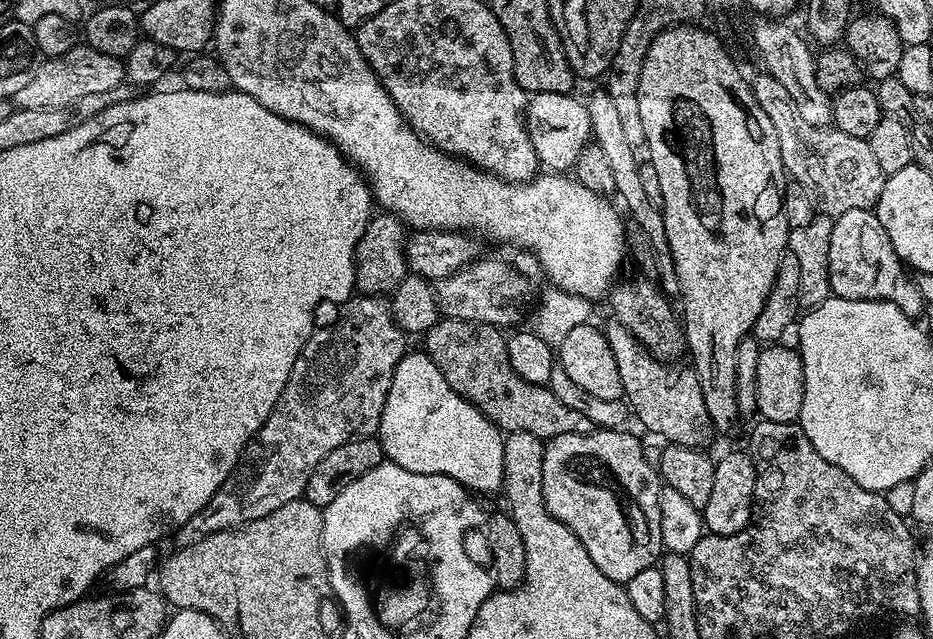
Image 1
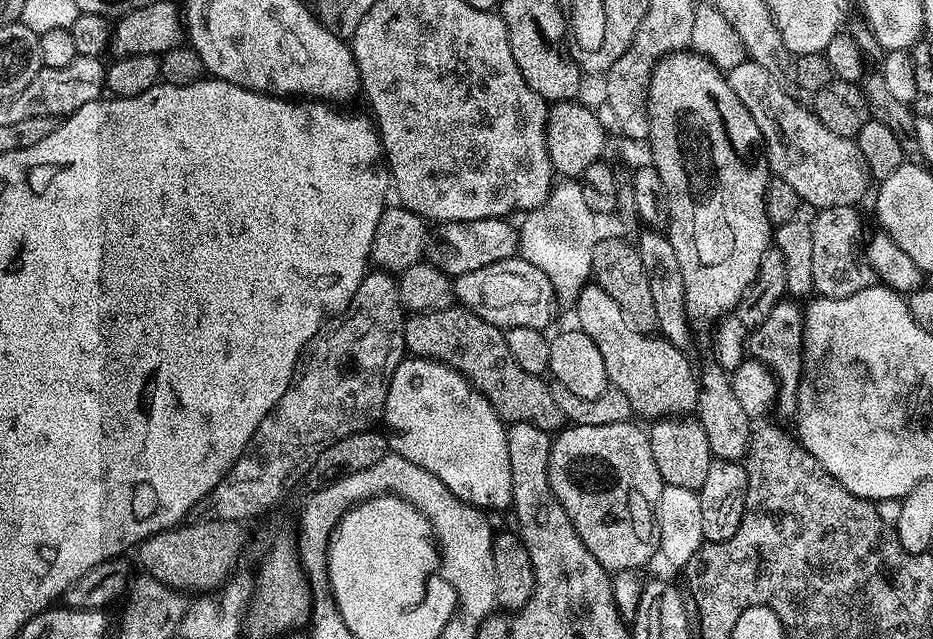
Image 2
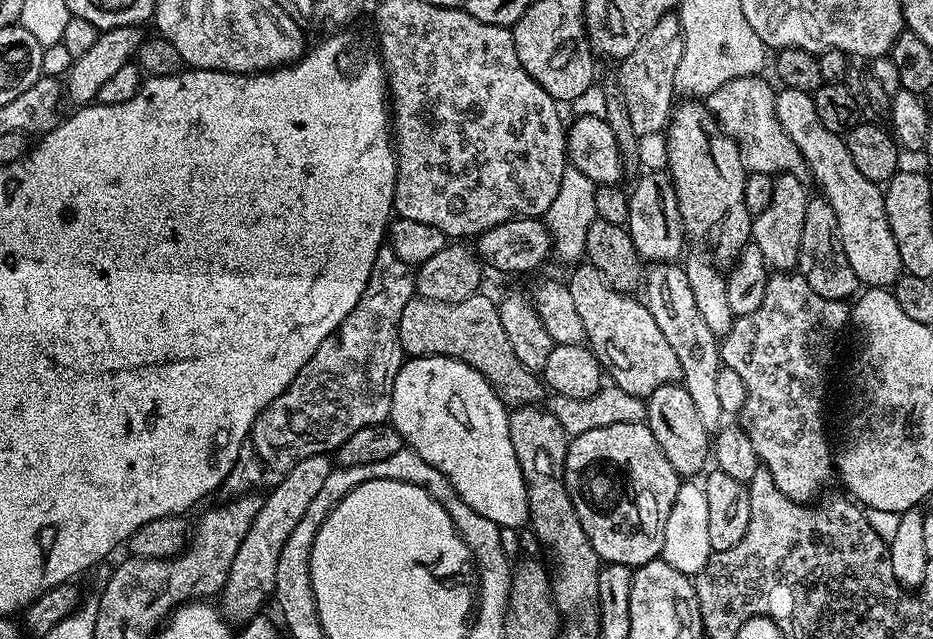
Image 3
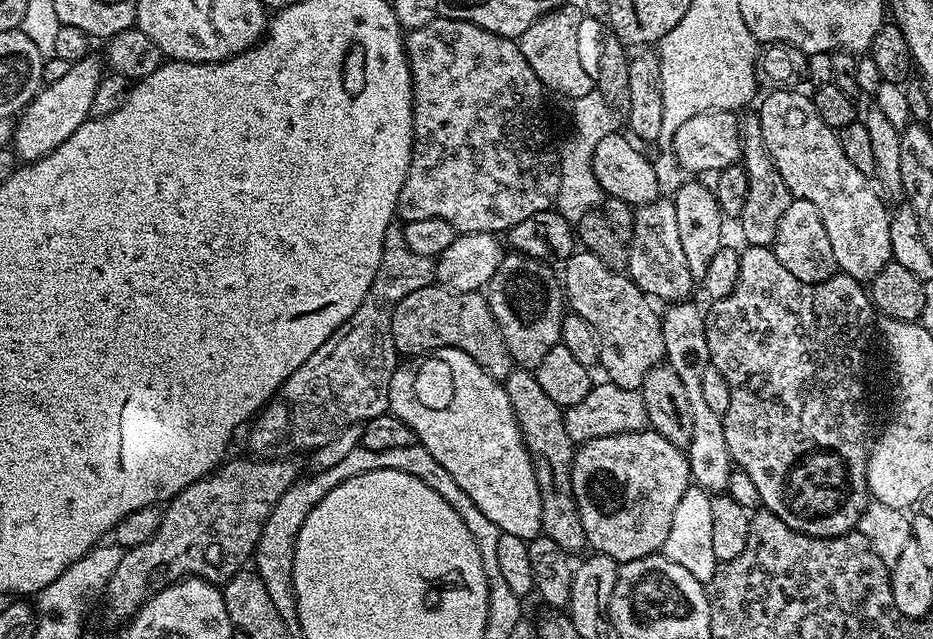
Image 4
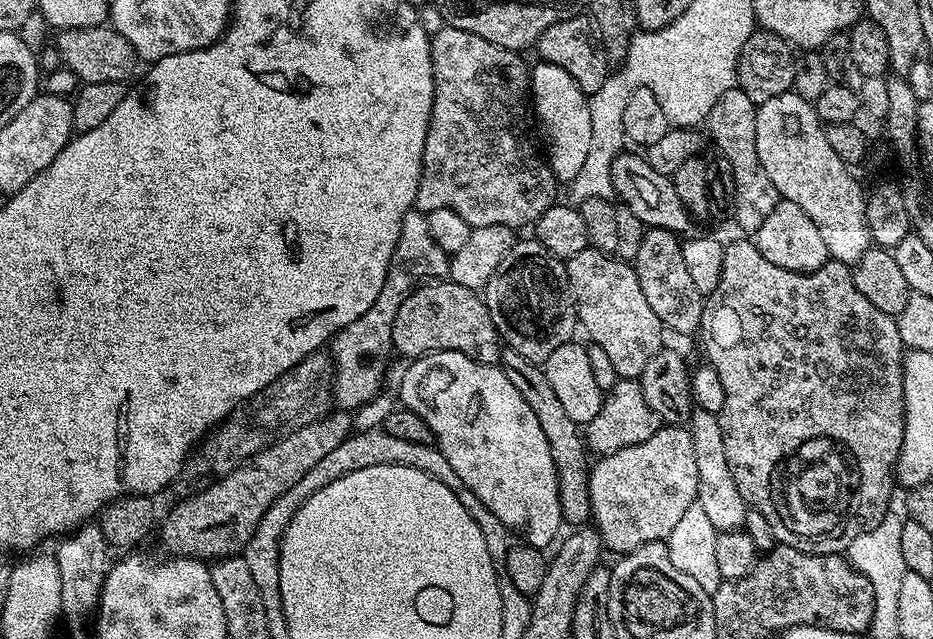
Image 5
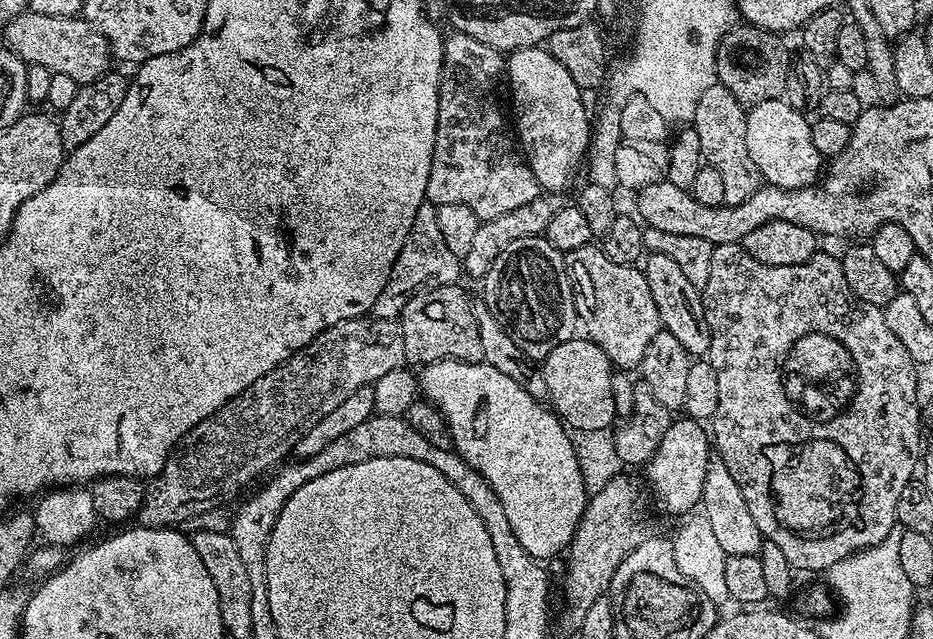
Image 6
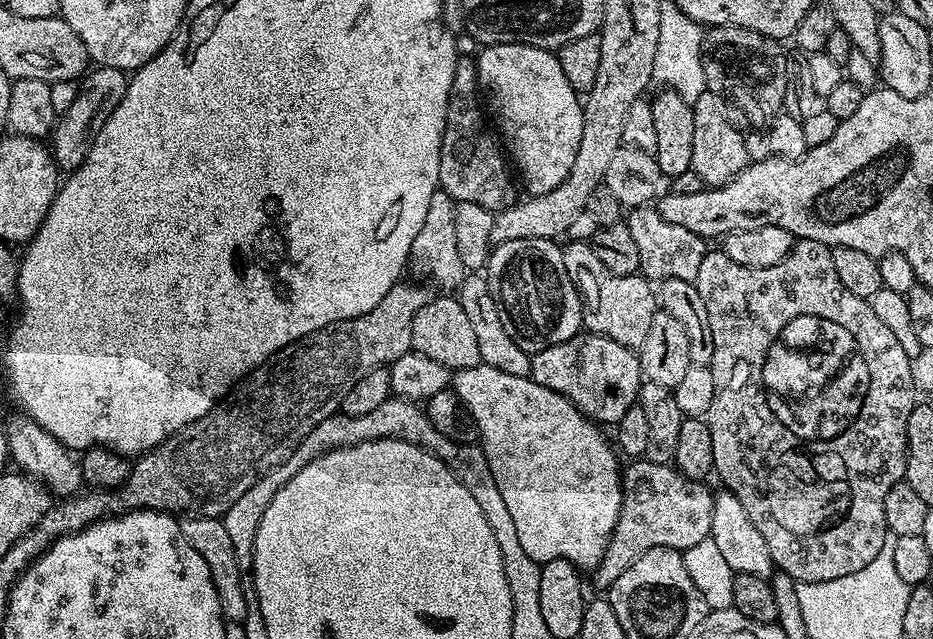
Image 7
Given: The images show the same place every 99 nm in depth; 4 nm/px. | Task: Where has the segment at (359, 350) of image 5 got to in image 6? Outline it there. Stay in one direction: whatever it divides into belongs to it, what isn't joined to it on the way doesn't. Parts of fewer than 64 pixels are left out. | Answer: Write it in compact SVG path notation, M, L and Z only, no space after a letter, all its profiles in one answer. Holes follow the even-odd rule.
M424 203L418 206L418 214L414 218L414 226L410 226L410 234L398 250L398 258L390 270L390 278L386 286L382 286L382 294L374 302L371 315L387 320L395 320L417 292L455 284L462 276L462 260L451 252L450 246L442 239L442 230L438 226L437 205Z

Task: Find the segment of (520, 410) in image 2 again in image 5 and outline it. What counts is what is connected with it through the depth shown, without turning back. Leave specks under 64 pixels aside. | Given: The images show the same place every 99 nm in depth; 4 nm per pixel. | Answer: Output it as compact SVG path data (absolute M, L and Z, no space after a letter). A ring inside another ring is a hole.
M445 278L421 284L405 298L402 306L398 306L392 327L392 347L407 358L454 350L483 364L496 364L500 359L502 341L481 293Z

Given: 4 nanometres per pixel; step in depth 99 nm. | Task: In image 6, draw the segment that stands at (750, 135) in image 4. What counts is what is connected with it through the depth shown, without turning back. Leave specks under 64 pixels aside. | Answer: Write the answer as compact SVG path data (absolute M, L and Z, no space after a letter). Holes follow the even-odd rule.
M719 82L710 86L710 90L698 98L698 110L694 110L690 127L698 134L700 154L705 164L712 164L718 174L722 174L722 183L726 189L725 204L741 204L746 198L762 187L762 177L758 166L750 159L750 150L746 150L746 118L745 105L726 86Z

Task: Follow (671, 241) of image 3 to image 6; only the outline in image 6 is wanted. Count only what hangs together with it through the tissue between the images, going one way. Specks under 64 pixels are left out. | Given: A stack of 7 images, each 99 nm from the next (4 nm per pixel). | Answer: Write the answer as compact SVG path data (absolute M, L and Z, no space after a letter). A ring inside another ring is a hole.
M651 253L643 261L642 271L650 286L650 294L654 294L654 306L658 306L663 331L674 334L674 338L678 338L678 342L682 342L689 357L707 357L710 346L710 326L706 322L701 289L695 288L686 279L686 274L682 274L678 262L666 258L666 254Z

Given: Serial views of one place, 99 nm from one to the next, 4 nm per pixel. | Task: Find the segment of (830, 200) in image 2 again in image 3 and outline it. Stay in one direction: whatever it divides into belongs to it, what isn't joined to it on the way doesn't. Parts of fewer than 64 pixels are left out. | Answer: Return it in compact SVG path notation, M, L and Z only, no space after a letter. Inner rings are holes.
M743 76L742 78L732 79L726 82L725 86L719 87L708 97L705 97L704 105L713 115L715 121L723 128L723 133L732 137L740 145L740 150L744 158L745 169L755 175L775 175L789 174L801 175L806 168L804 155L798 150L792 139L782 130L781 124L776 116L776 90L765 80L765 77Z

